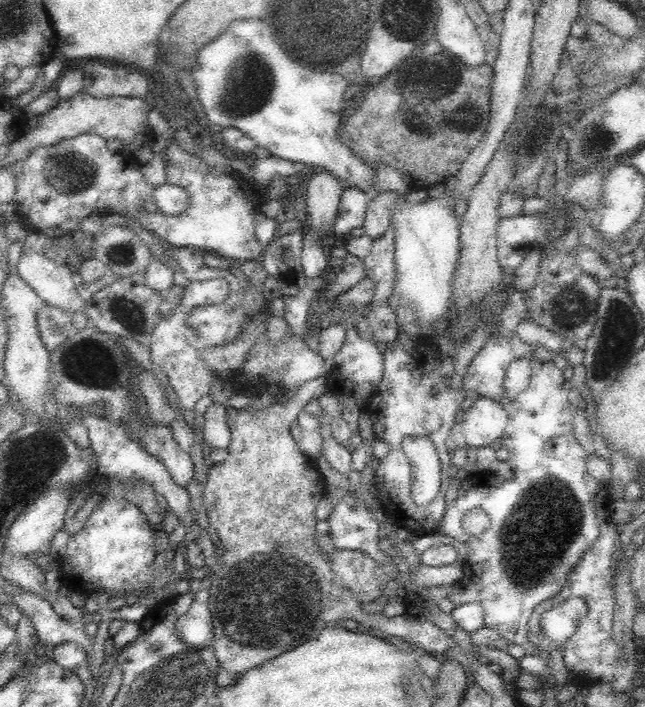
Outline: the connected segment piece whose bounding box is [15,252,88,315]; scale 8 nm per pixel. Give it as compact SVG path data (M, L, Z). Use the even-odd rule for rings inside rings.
M28 252L21 254L15 272L46 304L60 307L71 315L86 308L88 300L76 292L73 272L68 265L39 252Z

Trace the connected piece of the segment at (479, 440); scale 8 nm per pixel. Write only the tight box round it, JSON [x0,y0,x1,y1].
[461,396,508,448]

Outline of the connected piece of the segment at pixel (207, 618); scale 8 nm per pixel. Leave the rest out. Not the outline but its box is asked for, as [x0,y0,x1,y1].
[175,590,214,648]

